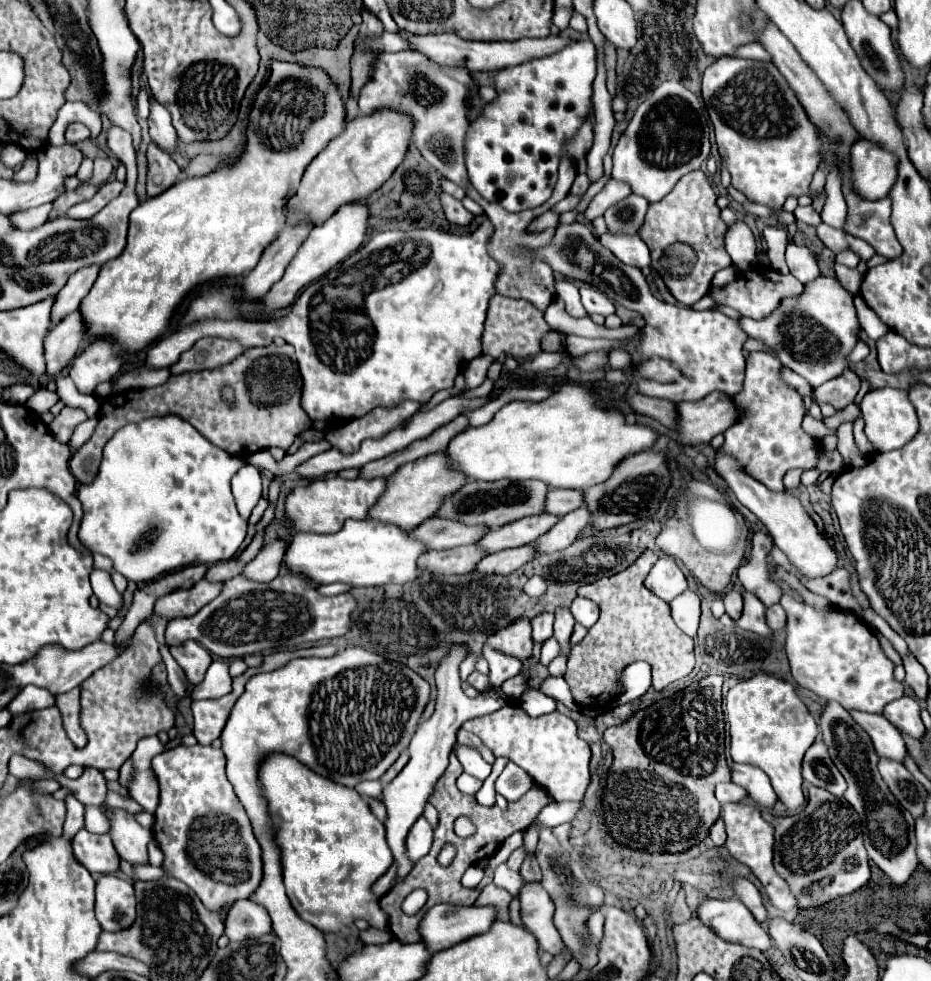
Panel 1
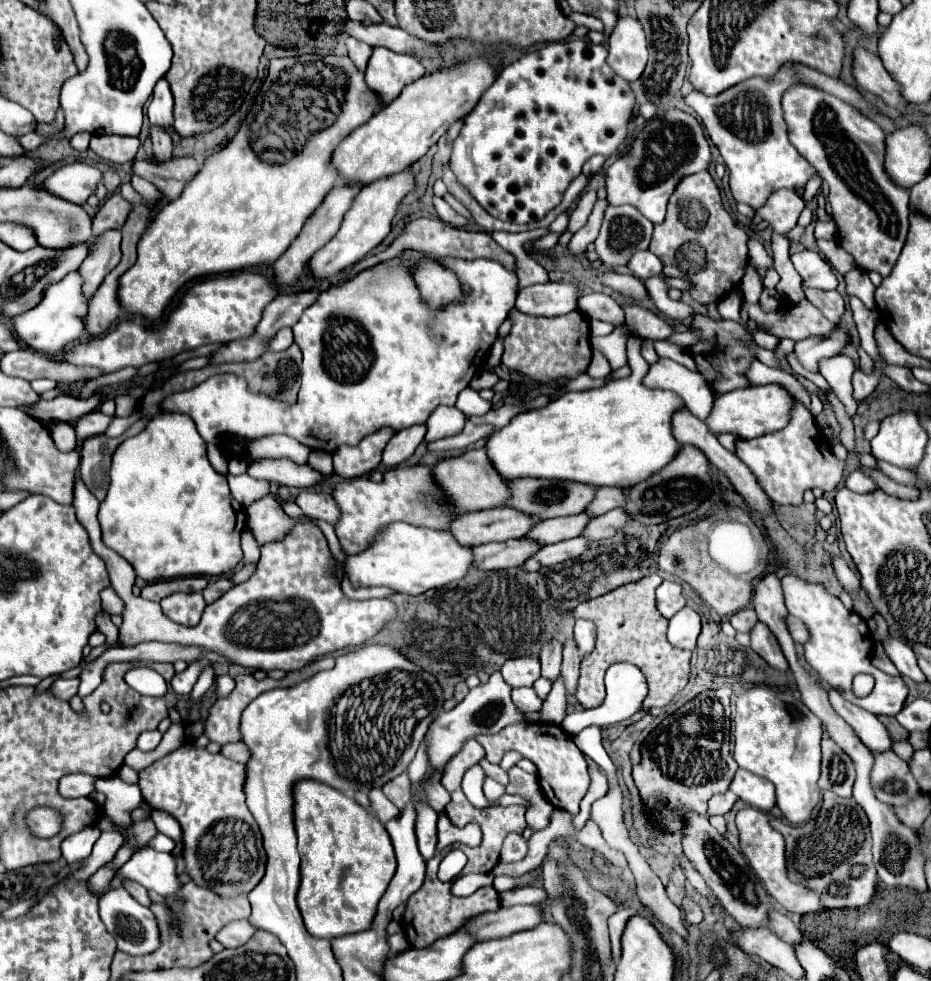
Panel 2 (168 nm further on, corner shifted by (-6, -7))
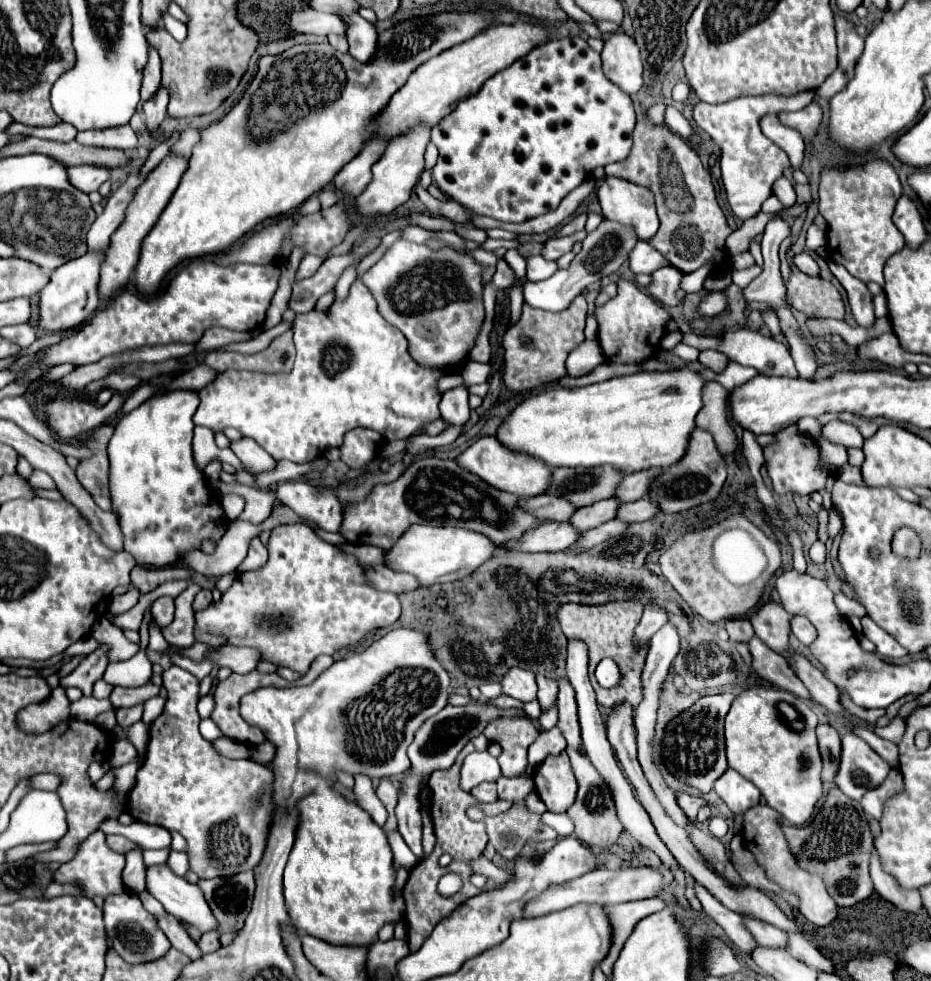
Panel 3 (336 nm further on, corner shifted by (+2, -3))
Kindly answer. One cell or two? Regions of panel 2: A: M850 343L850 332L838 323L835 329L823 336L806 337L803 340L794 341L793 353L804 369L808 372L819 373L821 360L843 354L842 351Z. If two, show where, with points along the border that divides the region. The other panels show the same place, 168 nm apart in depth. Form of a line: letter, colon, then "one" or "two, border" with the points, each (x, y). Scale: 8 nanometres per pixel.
A: one

